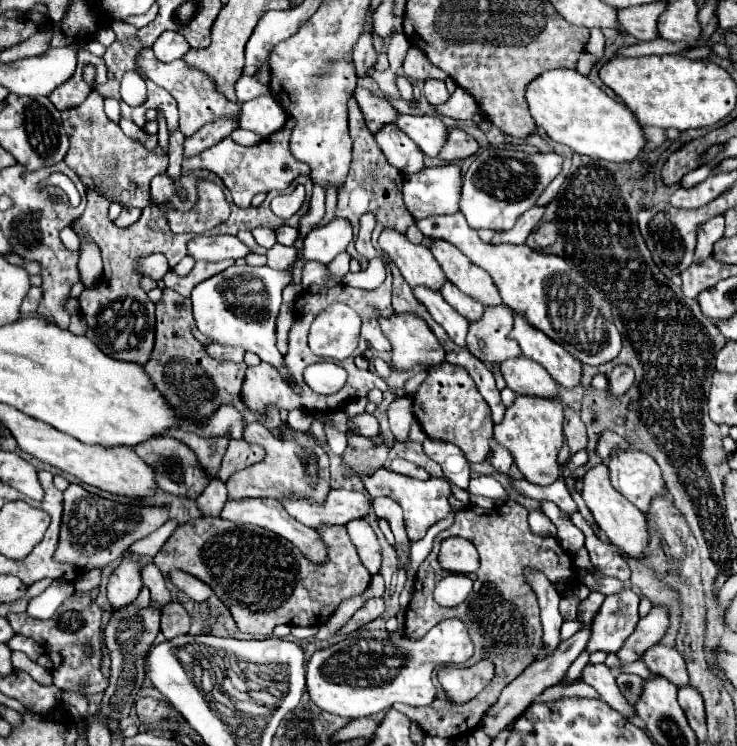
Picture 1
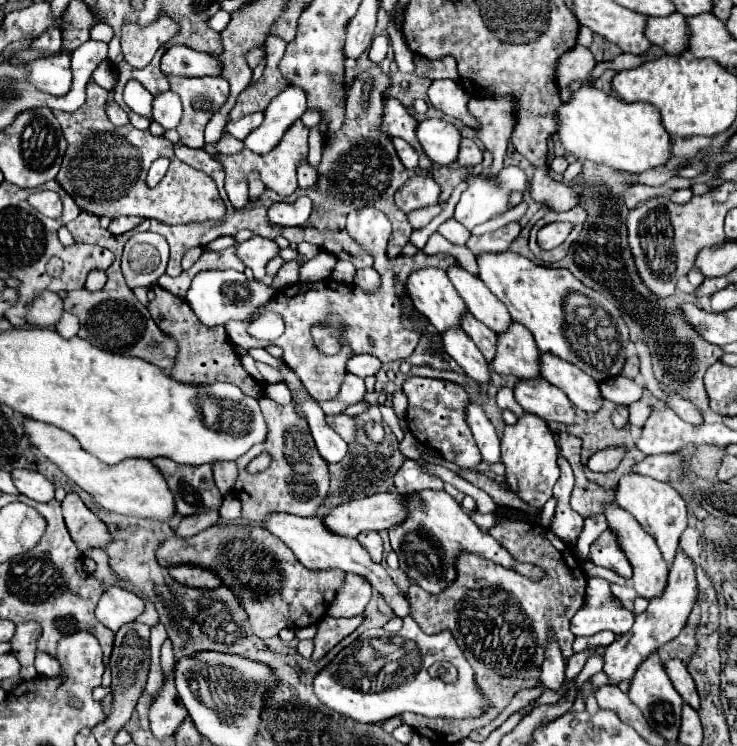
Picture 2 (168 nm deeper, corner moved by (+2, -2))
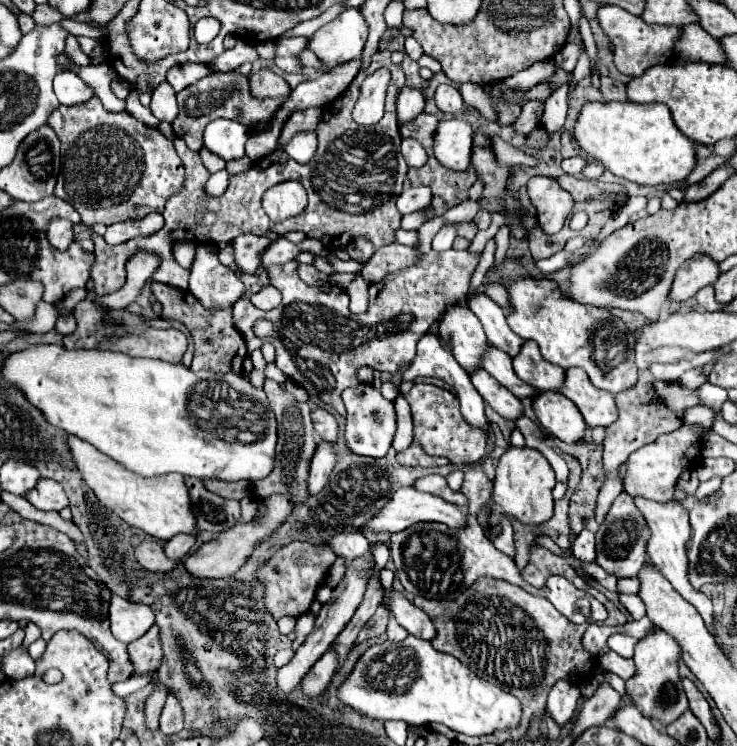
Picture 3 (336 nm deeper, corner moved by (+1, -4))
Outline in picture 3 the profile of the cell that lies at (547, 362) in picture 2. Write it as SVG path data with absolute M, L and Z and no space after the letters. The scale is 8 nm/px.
M569 368L567 380L561 392L575 402L585 422L589 424L589 428L595 428L595 426L607 428L611 422L617 420L617 406L615 406L613 394L595 388L589 382L589 376L585 374L585 370Z

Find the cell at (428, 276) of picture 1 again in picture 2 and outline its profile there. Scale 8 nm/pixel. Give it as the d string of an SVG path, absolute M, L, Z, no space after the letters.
M440 268L410 272L406 290L418 312L428 316L438 332L460 326L460 316L468 310L446 272Z

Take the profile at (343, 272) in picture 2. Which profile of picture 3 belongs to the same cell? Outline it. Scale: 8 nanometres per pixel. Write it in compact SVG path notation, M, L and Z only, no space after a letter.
M357 274L357 278L347 286L347 294L351 296L351 312L361 314L367 312L369 306L369 286L367 282L361 278L361 274Z

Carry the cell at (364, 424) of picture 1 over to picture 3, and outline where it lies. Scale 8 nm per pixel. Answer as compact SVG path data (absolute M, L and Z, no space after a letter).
M323 408L313 410L311 420L313 420L313 426L315 426L319 438L323 438L327 442L337 440L337 420L327 410L323 410Z

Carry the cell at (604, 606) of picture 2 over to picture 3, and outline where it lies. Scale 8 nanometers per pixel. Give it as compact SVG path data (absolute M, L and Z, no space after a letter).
M615 633L609 637L608 646L609 648L623 656L623 658L631 658L633 656L633 648L635 648L635 644L637 644L639 640L632 636Z

